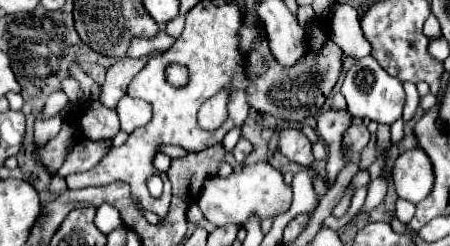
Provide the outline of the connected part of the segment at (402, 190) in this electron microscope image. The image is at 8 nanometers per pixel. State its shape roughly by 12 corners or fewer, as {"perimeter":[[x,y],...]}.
{"perimeter":[[421,148],[393,162],[399,198],[413,204],[429,196],[433,172]]}

